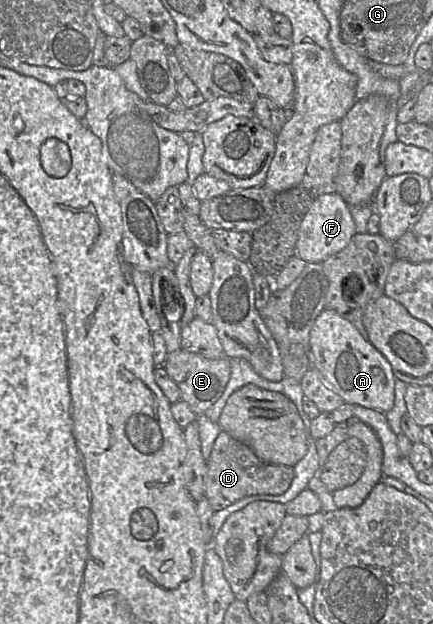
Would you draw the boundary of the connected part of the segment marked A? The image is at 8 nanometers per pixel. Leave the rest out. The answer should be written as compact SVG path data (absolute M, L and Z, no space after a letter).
M325 308L315 320L310 331L310 355L312 366L345 403L378 410L384 414L393 408L396 377L391 364L354 325L334 310Z

